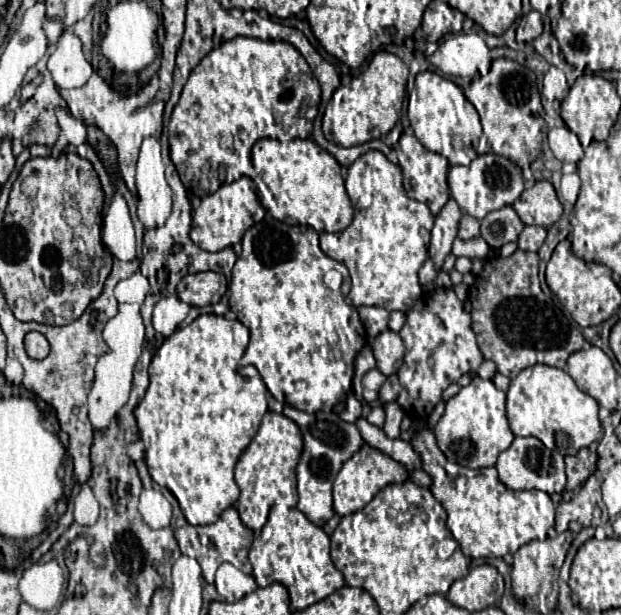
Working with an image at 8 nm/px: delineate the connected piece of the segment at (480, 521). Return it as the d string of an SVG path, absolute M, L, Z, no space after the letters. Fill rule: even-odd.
M418 419L418 425L420 429L412 435L410 445L420 455L422 469L432 479L430 491L448 513L446 527L466 557L504 557L506 553L514 553L534 539L544 541L548 537L548 529L554 527L556 515L556 508L548 493L538 489L512 491L498 479L496 467L468 469L452 465L452 469L446 469L448 461L436 445L434 429L430 427L428 419Z

